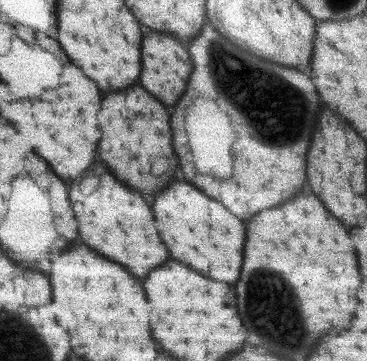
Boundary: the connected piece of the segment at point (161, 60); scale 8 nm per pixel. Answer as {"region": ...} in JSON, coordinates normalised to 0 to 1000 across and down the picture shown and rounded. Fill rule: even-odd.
{"region":[[[392,83],[384,119],[384,213],[379,235],[406,252],[428,280],[466,305],[507,249],[523,175],[504,127],[471,108],[452,91],[436,86]],[[406,91],[406,97],[395,97]]]}

